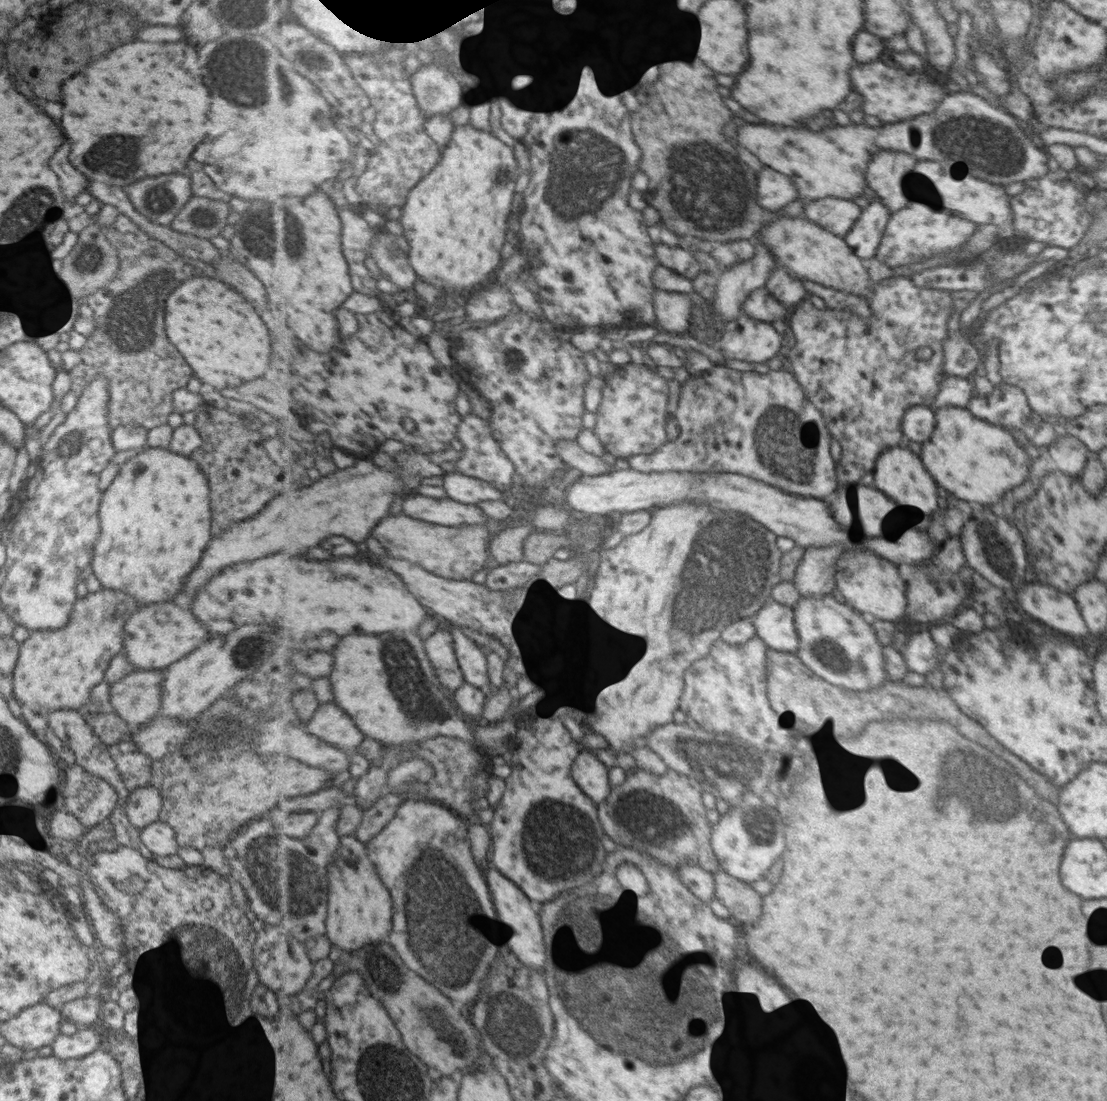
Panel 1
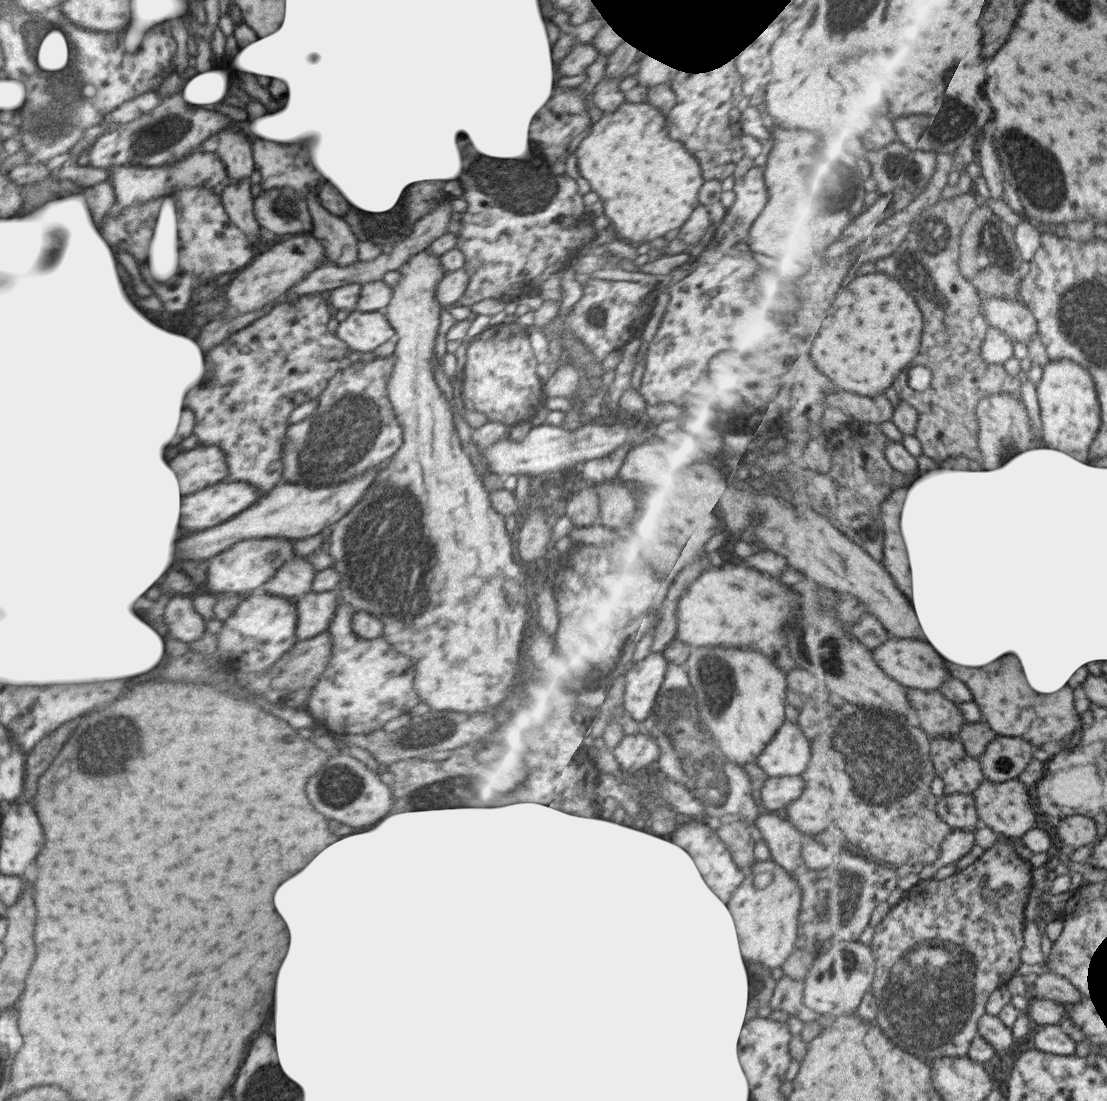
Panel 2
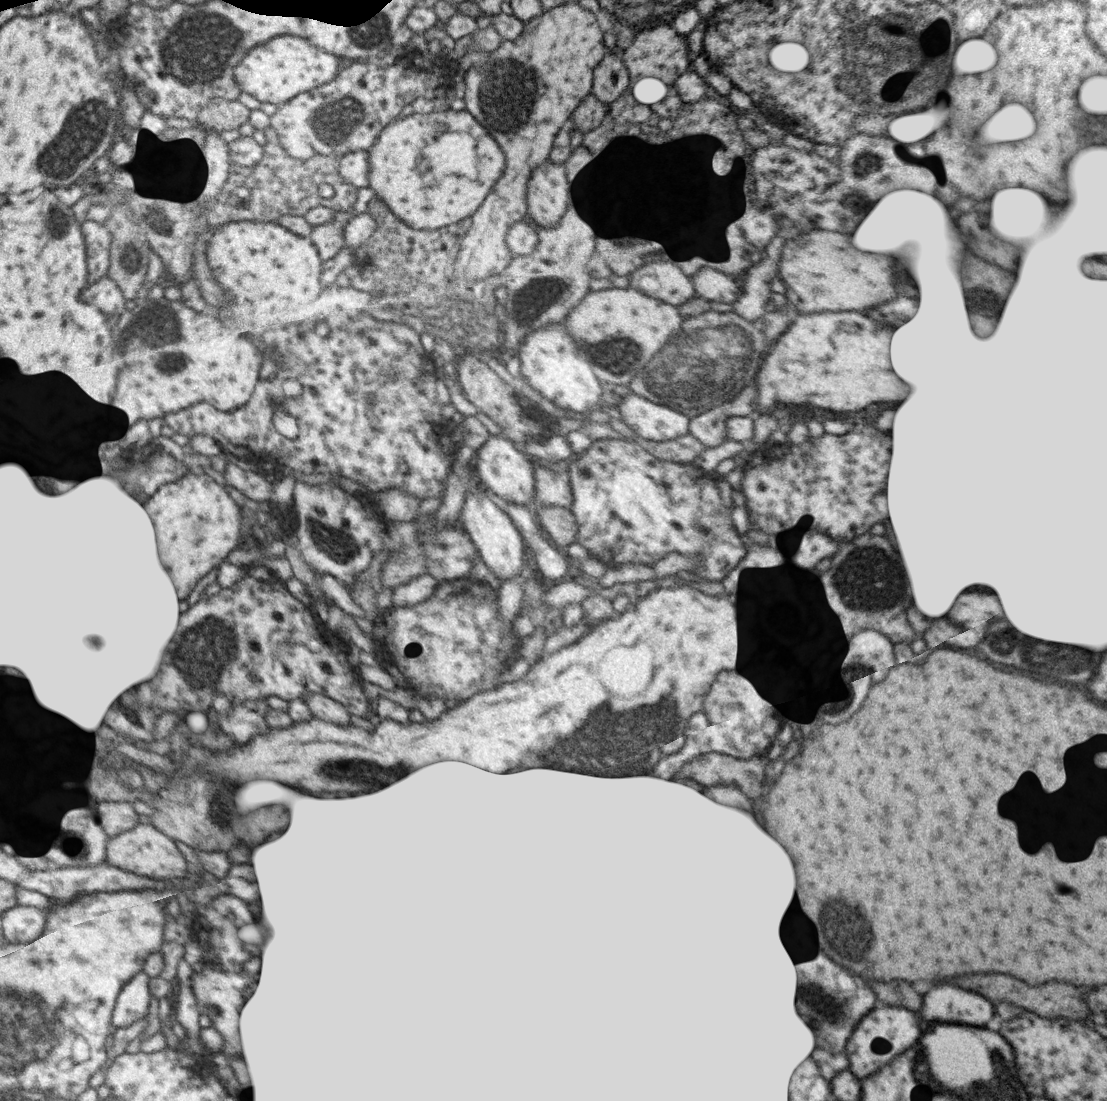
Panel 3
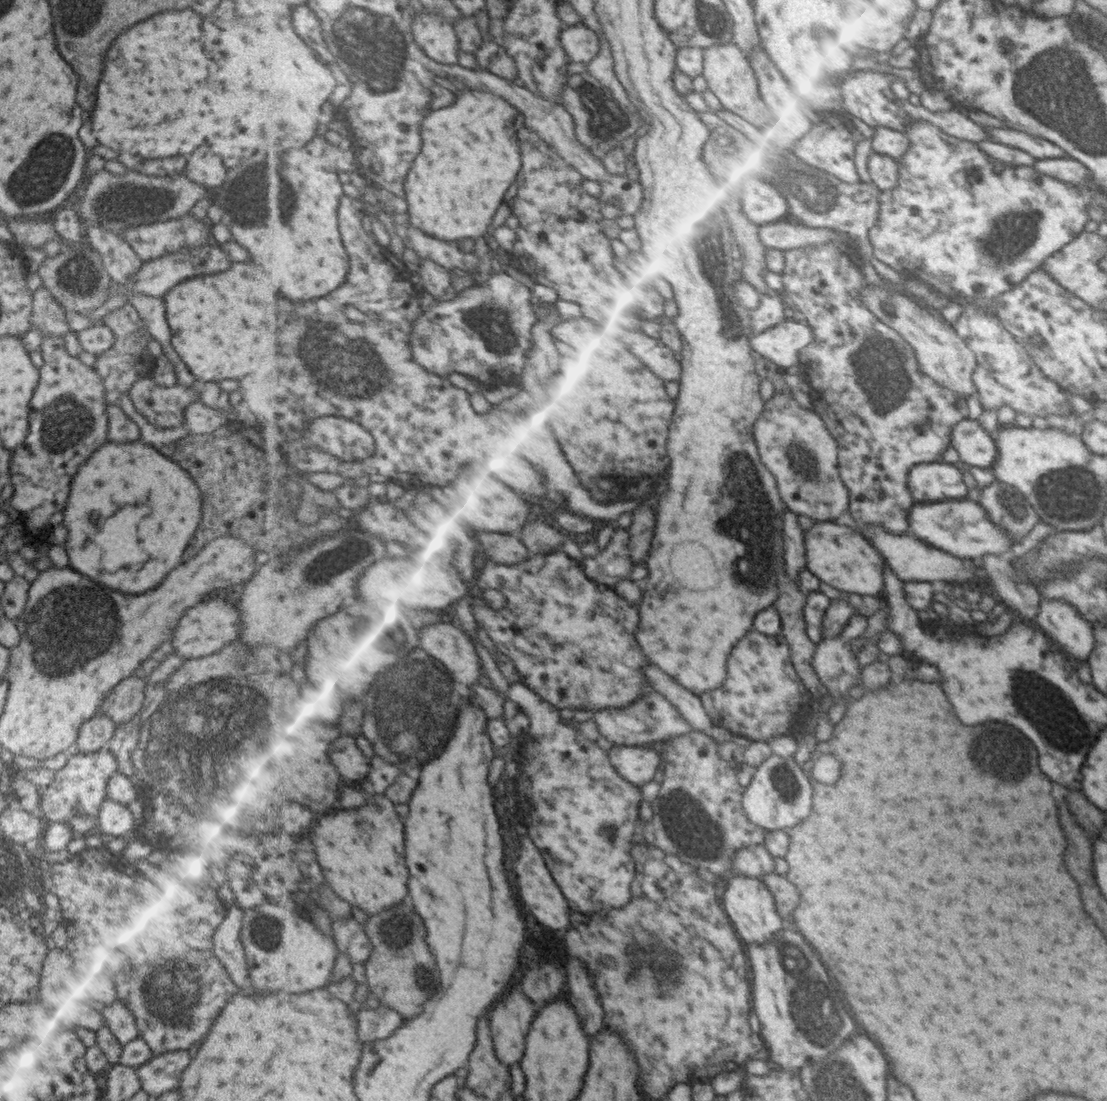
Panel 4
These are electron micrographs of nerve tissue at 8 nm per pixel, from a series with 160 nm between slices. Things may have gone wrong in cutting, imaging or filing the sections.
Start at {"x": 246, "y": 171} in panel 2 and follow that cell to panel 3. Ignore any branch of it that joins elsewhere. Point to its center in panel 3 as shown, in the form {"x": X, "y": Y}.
{"x": 219, "y": 995}

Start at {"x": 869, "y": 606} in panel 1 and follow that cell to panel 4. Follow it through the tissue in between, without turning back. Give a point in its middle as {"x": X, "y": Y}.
{"x": 839, "y": 554}

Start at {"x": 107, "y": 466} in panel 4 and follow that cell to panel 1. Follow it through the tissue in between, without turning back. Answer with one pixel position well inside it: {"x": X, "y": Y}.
{"x": 154, "y": 515}

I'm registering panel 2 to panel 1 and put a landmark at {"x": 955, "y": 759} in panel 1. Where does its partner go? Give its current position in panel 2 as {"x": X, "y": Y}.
{"x": 139, "y": 719}

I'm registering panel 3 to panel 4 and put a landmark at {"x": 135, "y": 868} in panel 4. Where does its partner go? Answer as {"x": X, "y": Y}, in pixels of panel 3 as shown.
{"x": 734, "y": 84}

